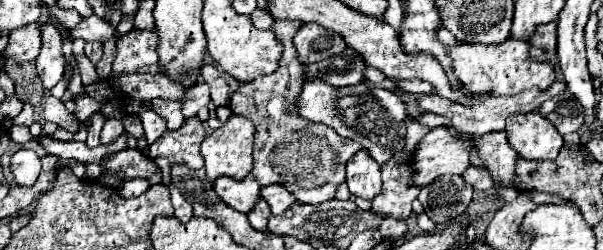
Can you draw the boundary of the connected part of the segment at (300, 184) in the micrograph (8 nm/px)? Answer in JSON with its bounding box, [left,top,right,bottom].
[229,20,361,204]

